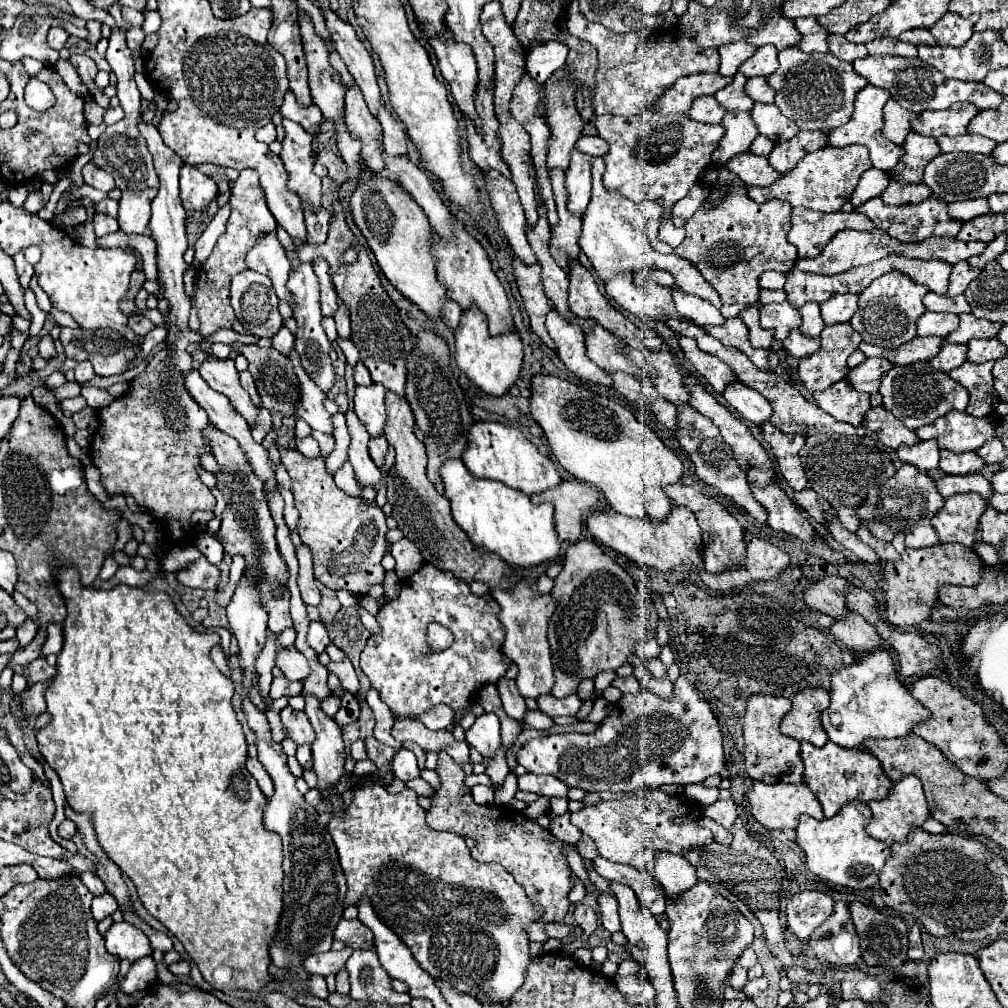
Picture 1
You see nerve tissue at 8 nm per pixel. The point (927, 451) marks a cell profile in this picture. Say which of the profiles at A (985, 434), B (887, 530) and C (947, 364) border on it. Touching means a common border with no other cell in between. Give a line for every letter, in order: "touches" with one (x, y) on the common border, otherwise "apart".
A: touches (931, 439)
B: touches (917, 467)
C: apart

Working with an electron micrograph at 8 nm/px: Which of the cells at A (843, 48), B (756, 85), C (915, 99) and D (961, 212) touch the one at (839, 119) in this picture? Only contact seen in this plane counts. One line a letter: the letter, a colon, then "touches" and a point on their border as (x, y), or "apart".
A: touches (839, 58)
B: touches (773, 88)
C: touches (859, 73)
D: apart

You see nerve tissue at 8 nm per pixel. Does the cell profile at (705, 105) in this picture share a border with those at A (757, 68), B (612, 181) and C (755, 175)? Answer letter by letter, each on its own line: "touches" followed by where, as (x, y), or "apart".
A: apart
B: touches (701, 121)
C: apart

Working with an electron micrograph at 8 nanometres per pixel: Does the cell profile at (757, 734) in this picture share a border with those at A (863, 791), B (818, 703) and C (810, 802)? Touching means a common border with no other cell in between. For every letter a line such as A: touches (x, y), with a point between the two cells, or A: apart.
A: touches (801, 762)
B: touches (781, 719)
C: touches (777, 782)

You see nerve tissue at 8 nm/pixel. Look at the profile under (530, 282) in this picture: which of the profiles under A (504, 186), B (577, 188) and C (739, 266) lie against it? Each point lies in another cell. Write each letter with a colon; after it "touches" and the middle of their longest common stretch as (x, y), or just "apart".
A: touches (523, 261)
B: apart
C: apart

